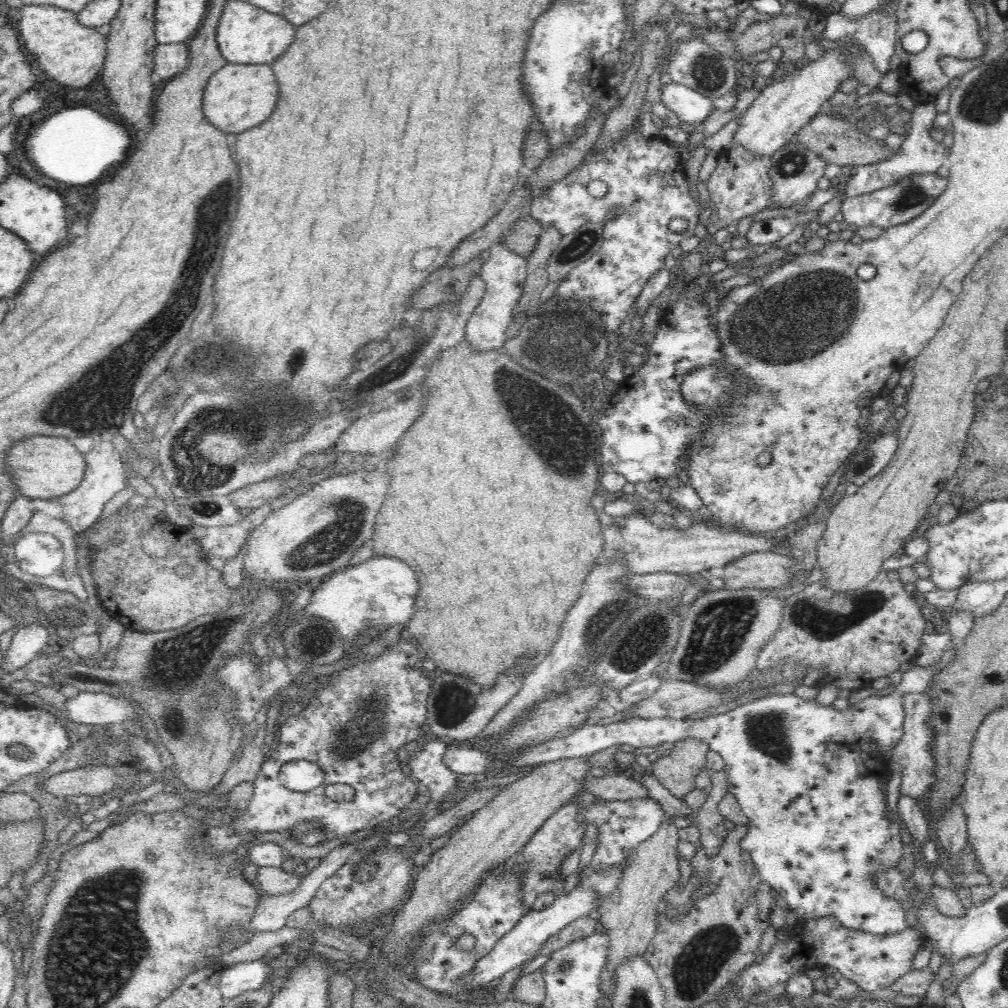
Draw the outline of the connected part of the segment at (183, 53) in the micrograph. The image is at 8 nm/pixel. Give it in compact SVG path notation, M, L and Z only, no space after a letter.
M187 43L160 44L155 48L154 72L162 79L172 78L189 63Z

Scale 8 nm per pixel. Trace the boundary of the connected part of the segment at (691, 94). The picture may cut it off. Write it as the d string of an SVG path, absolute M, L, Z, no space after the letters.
M680 83L661 86L661 102L680 117L681 122L697 125L714 108L713 101L693 88Z

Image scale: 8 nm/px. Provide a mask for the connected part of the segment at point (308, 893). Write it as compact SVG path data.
M362 840L355 843L349 843L347 845L342 845L339 848L336 848L332 852L323 858L322 862L317 868L314 868L310 871L309 874L304 874L300 886L296 888L293 892L280 894L280 895L264 895L257 900L256 912L252 916L252 924L250 924L250 929L252 933L249 934L251 939L255 934L262 932L275 932L286 927L288 917L296 910L300 908L308 907L310 902L312 902L313 897L318 893L320 886L328 879L336 874L346 862L350 856L353 856L354 853L358 852L359 846Z

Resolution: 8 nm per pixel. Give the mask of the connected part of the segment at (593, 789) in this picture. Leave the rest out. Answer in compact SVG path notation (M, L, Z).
M627 770L613 776L588 776L583 780L582 790L603 801L648 798L647 788L629 775Z

